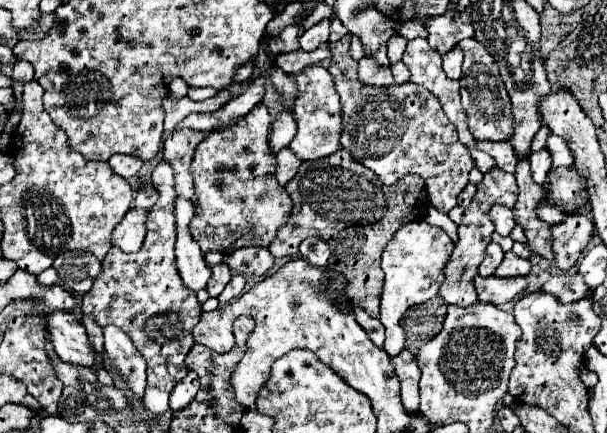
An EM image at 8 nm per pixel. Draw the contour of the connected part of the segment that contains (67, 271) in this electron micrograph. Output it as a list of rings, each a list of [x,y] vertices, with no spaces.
[[[66,251],[66,255],[58,255],[54,267],[58,269],[64,287],[80,295],[92,287],[94,277],[98,277],[98,271],[102,269],[100,261],[84,251]]]

